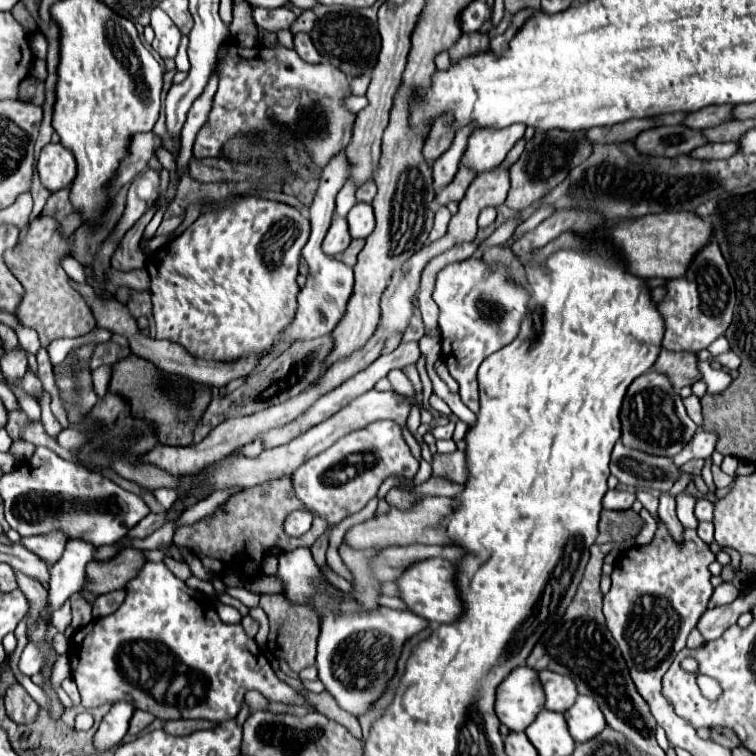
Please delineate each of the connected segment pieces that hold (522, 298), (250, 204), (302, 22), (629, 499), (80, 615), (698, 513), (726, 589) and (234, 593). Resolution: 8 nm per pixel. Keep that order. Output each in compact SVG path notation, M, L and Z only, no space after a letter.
M465 259L451 263L437 273L433 299L439 305L439 329L443 343L443 361L451 377L459 383L461 401L473 411L479 411L477 369L485 357L509 345L527 311L529 287L511 281L505 263L485 263L483 259Z
M253 195L237 197L217 211L199 215L179 237L147 257L145 269L151 277L157 339L169 339L183 345L195 357L215 361L235 361L273 347L279 333L295 317L299 293L297 269L309 231L309 219L295 207Z
M303 11L303 13L297 17L297 21L293 23L291 33L293 33L293 35L297 35L297 33L311 33L315 21L317 21L317 17L315 17L313 11Z
M613 489L613 491L607 491L605 497L603 497L603 509L613 509L613 511L623 511L623 509L629 509L635 501L635 495L631 491L619 491L619 489Z
M73 593L69 597L69 601L71 601L71 609L73 609L73 623L71 623L73 629L85 627L87 623L93 621L93 615L91 615L93 607L87 605L87 603L83 603L83 597L79 593Z
M705 497L697 499L697 503L695 503L695 517L699 521L711 521L713 519L713 503L709 499L705 499Z
M721 585L721 587L717 587L717 589L713 591L711 601L709 601L709 609L719 607L719 605L727 605L727 603L731 603L735 597L737 597L737 591L735 591L731 585Z
M245 587L226 588L226 592L247 607L257 607L259 605L260 595L248 591Z

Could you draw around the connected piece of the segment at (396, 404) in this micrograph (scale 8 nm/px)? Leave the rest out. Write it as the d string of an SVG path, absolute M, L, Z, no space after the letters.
M367 391L365 395L359 395L359 399L353 399L353 403L345 405L341 411L337 411L337 415L331 415L329 419L321 421L319 425L311 427L309 431L305 431L303 435L299 435L297 439L293 439L291 443L287 445L281 445L281 447L273 447L273 449L267 449L263 451L259 457L231 457L231 459L223 459L219 463L213 463L209 465L205 471L207 471L207 479L205 479L205 485L213 485L213 491L217 489L223 489L223 487L229 487L229 485L241 485L241 487L253 487L253 485L261 485L261 483L267 483L271 479L283 479L287 475L291 475L301 463L305 463L307 459L311 459L313 455L325 451L327 447L331 447L339 437L347 435L349 431L357 431L365 425L369 425L371 421L377 421L377 419L393 419L395 423L399 423L401 427L407 427L407 415L409 415L409 409L411 409L411 403L395 393L395 391L387 391L387 393L381 393L381 391Z

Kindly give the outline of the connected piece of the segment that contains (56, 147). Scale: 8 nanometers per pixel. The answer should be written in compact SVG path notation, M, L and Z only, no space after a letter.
M49 143L41 149L39 161L37 161L37 173L49 191L59 191L75 179L75 157L69 149L65 149L61 143Z

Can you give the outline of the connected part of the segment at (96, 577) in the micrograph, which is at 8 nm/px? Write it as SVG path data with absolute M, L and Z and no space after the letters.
M127 547L111 561L91 561L87 563L87 591L95 595L103 595L115 589L123 589L127 581L131 581L141 567L147 563L141 549Z

